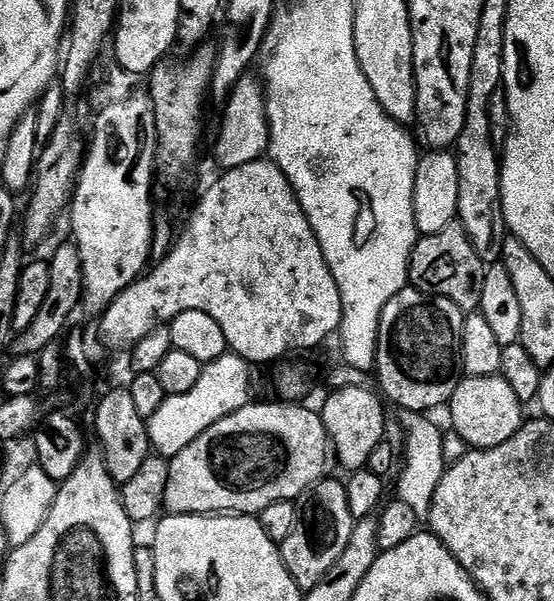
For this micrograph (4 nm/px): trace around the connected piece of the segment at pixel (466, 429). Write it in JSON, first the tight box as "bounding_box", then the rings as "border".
{"bounding_box":[449,375,524,449],"border":[[[501,375],[463,376],[462,382],[450,396],[449,409],[450,421],[454,424],[455,431],[467,441],[470,449],[500,447],[500,443],[508,443],[508,439],[512,439],[512,435],[516,435],[516,431],[524,423],[524,403],[516,399],[512,387],[508,387],[508,383]]]}

